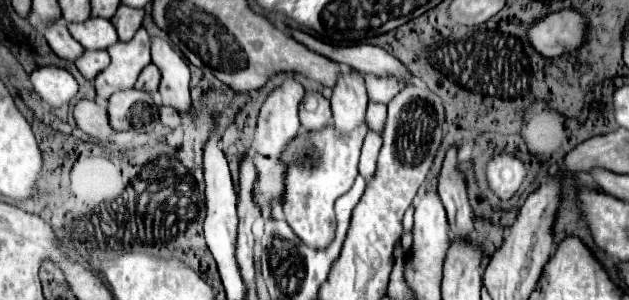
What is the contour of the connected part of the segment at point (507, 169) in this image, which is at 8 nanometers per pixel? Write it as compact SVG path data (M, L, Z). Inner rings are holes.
M494 155L486 167L488 183L500 199L510 199L524 181L524 163L512 155Z

